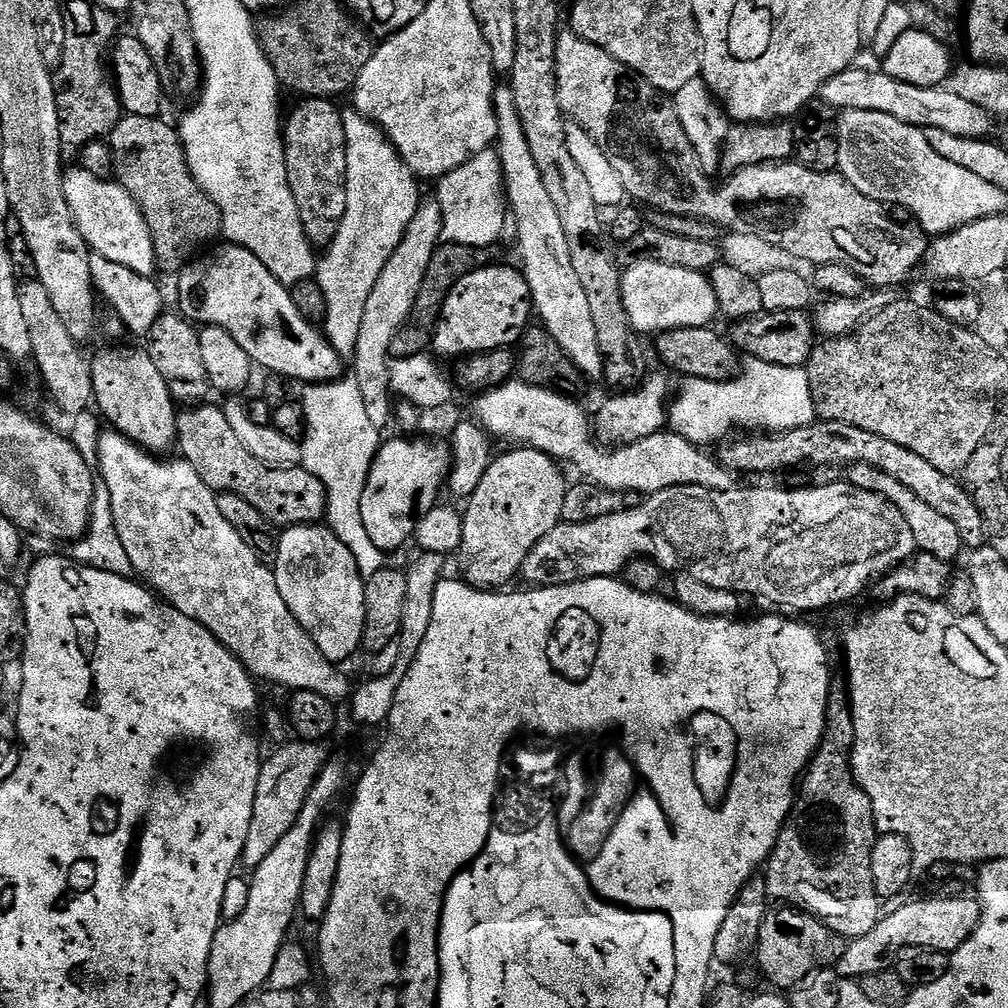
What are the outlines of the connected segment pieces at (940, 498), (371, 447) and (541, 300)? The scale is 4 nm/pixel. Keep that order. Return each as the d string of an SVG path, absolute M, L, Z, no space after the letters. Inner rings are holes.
M817 419L814 424L785 432L741 436L744 436L741 440L729 439L723 445L725 448L718 452L720 463L733 473L784 472L787 468L800 468L803 464L817 464L820 468L832 468L835 464L841 464L841 466L869 464L898 478L898 482L902 482L908 490L914 490L914 494L918 494L922 502L938 510L944 518L950 518L950 522L958 526L960 542L965 549L985 547L984 513L968 493L967 487L949 473L940 472L938 466L930 466L926 458L906 450L906 446L898 446L898 442L890 442L890 438L878 438L878 434L870 434L870 430L858 430L858 426L846 426L846 422L822 419Z
M337 378L331 382L316 382L304 392L302 403L304 405L305 430L302 437L302 447L304 449L304 458L302 466L314 478L318 478L326 486L328 491L328 510L326 513L326 524L342 540L343 545L354 554L354 559L360 563L357 564L358 570L363 576L365 572L371 572L372 575L378 574L382 570L380 566L381 555L384 553L381 548L374 546L370 534L366 534L366 526L362 520L352 520L352 504L356 504L356 496L362 498L362 490L368 481L368 471L372 469L372 460L376 457L378 451L378 429L366 418L366 406L362 406L362 394L357 386L355 379Z
M497 87L492 96L494 114L498 122L495 147L500 154L502 188L506 193L506 204L516 215L516 240L520 243L522 271L530 290L535 315L544 331L551 334L568 357L574 362L586 379L601 381L604 377L604 359L598 350L597 331L594 330L594 317L590 315L590 302L586 290L574 274L570 262L570 245L562 231L558 210L546 190L542 180L542 170L530 154L530 142L526 142L526 130L522 130L522 118L518 118L518 106L514 102L511 87Z

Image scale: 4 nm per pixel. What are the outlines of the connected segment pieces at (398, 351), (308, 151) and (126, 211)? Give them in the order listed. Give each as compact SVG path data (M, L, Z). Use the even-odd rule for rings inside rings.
M444 242L437 247L432 256L430 266L426 270L426 278L422 282L422 290L416 299L416 305L412 307L412 314L398 330L398 334L392 343L392 356L395 358L410 358L411 356L425 355L432 347L432 334L436 331L436 321L440 314L440 308L448 296L450 289L455 286L466 274L470 274L475 268L481 267L481 249L467 248L464 244Z
M304 98L299 101L301 104L293 110L292 113L287 113L286 119L282 124L284 133L284 153L286 154L286 178L290 182L290 190L294 194L294 202L298 206L298 218L302 218L302 226L304 232L308 235L308 240L313 246L327 246L332 243L336 237L338 226L342 222L342 218L346 214L346 130L344 129L344 117L341 109L335 108L335 103L332 100L317 100L315 98Z
M73 166L69 172L67 169L63 178L70 214L89 249L138 274L152 276L157 271L156 251L148 223L135 198L115 179L95 176L79 166Z

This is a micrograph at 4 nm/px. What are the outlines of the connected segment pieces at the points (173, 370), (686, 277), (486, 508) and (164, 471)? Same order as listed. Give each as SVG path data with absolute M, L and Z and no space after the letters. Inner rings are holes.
M165 311L164 315L158 318L158 322L154 322L146 338L146 347L154 366L161 371L162 378L166 380L173 399L180 404L198 404L205 401L208 392L211 393L212 390L203 365L199 331L193 321L173 312Z
M636 261L635 264L627 265L623 269L620 277L620 285L622 286L622 302L626 306L626 314L628 315L628 321L632 323L633 329L637 333L643 334L643 332L652 332L651 334L659 334L661 332L668 332L671 328L707 328L713 323L712 319L717 319L720 307L718 306L718 298L714 294L712 289L712 281L703 272L695 272L694 270L686 270L682 266L666 266L662 262L642 262Z
M516 446L513 452L504 452L495 457L491 466L482 474L482 482L478 482L478 490L467 497L468 509L463 509L464 529L462 542L458 549L460 568L463 579L473 588L481 590L500 590L511 582L515 576L521 575L524 562L530 550L556 524L561 523L562 498L566 487L566 479L560 473L561 465L544 452L531 446Z
M115 430L105 431L101 435L98 455L100 455L98 476L102 481L103 487L104 484L108 487L106 499L109 508L112 510L115 524L114 531L118 534L122 546L126 546L126 554L132 563L132 572L145 585L150 586L151 591L159 594L182 614L186 614L192 617L193 620L197 620L202 626L206 626L206 630L210 630L210 634L214 634L214 638L218 638L218 642L222 642L222 646L226 646L226 650L233 652L241 660L245 668L252 673L253 677L259 678L261 681L263 681L262 679L269 680L269 685L280 685L287 690L298 692L310 690L314 694L322 694L322 698L333 702L347 701L349 699L350 687L348 688L348 676L342 670L344 668L327 660L325 654L322 654L318 646L311 640L310 634L302 628L298 619L290 612L290 607L286 606L285 599L279 593L273 569L254 550L250 550L250 546L246 546L246 542L242 542L242 534L238 534L238 530L234 530L234 526L230 526L230 522L226 522L226 518L222 518L222 510L218 510L218 502L216 501L217 493L213 492L210 486L206 486L206 482L202 482L202 478L196 473L192 464L187 464L182 458L175 458L176 460L157 458L147 448L140 447L139 444L135 444L133 440L128 440L122 433Z

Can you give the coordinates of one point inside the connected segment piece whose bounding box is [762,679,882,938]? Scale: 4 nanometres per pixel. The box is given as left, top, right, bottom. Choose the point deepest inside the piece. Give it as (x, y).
(820, 864)

